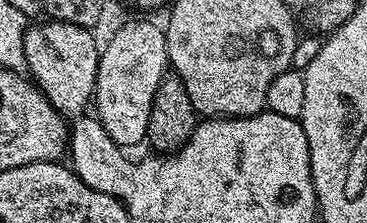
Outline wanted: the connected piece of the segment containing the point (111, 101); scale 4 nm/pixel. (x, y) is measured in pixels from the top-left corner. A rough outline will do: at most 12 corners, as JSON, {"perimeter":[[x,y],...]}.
{"perimeter":[[128,21],[100,54],[95,116],[121,147],[147,138],[168,42]]}

